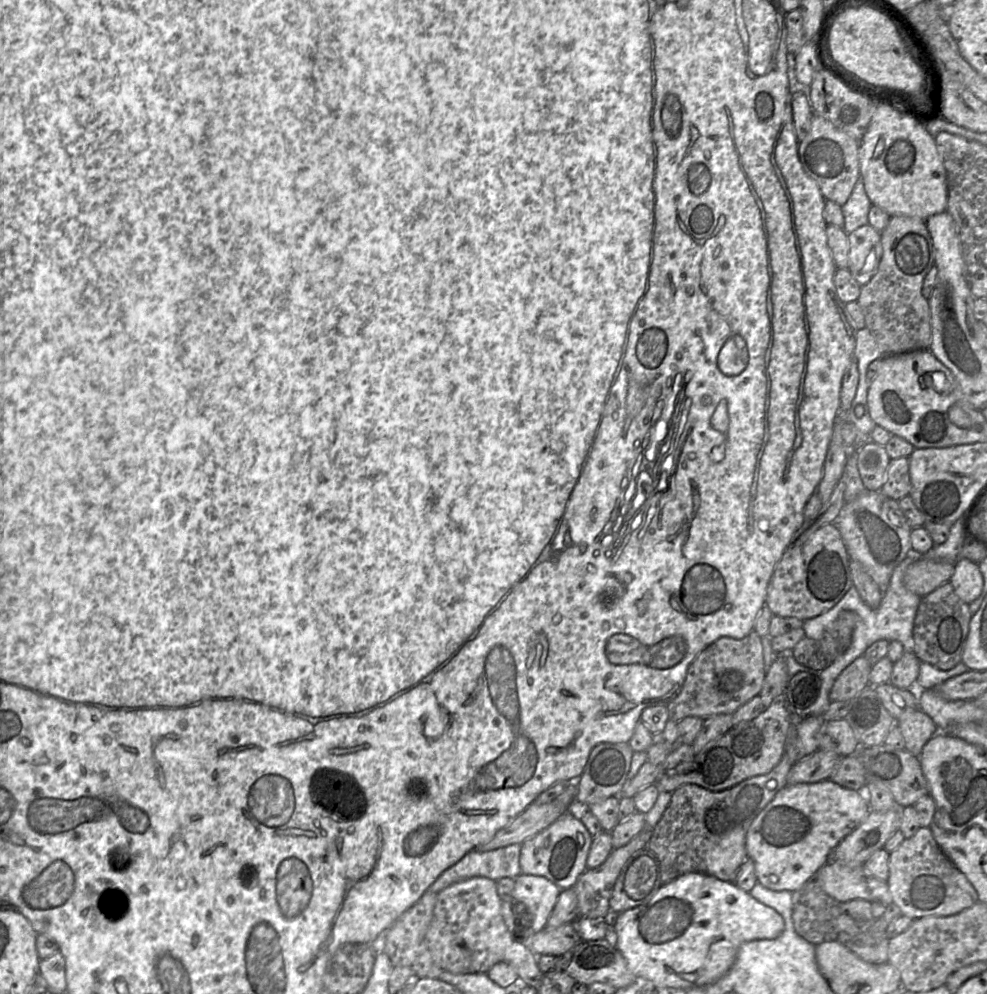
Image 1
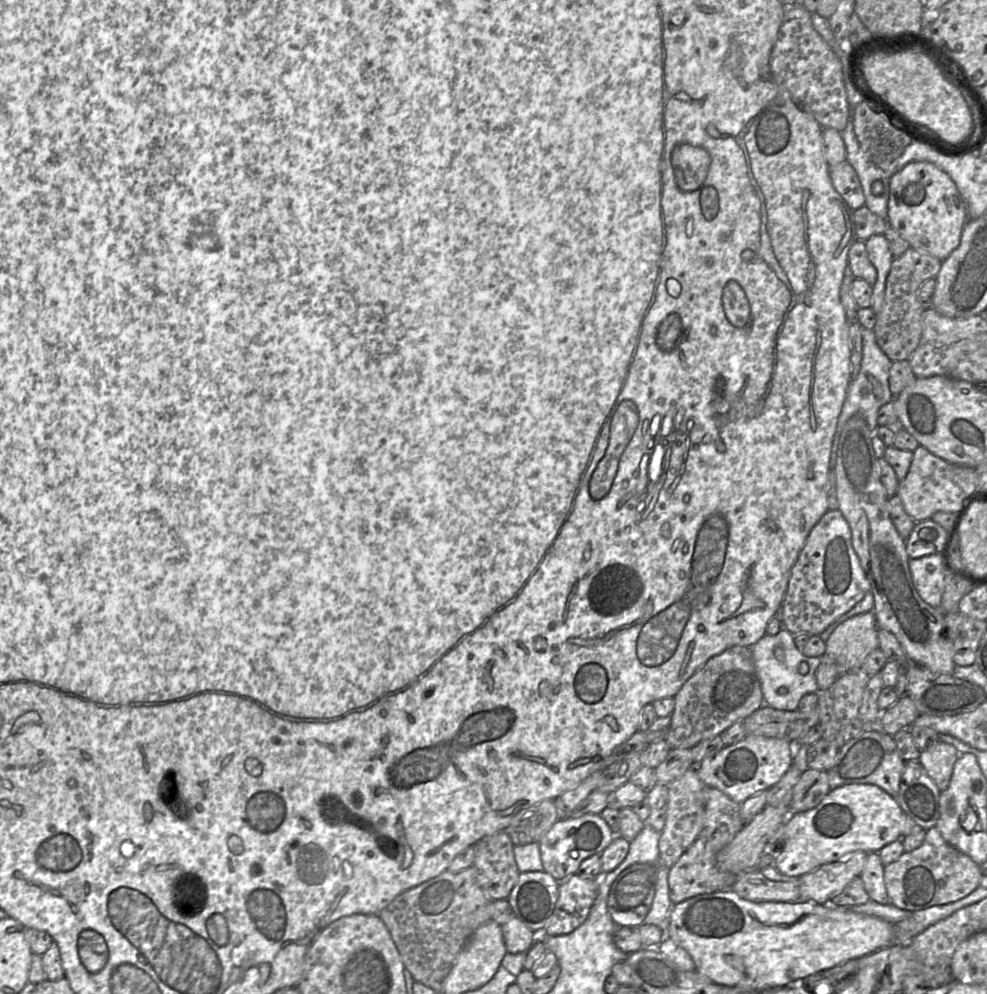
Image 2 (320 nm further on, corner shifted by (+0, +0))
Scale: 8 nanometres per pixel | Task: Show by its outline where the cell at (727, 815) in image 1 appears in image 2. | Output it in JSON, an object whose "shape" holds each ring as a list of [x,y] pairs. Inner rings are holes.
{"shape":[[[709,786],[704,788],[703,796],[705,820],[702,831],[669,871],[669,897],[674,905],[697,895],[731,889],[738,879],[738,875],[718,869],[716,855],[746,825],[740,813],[741,804],[733,801],[721,790]]]}

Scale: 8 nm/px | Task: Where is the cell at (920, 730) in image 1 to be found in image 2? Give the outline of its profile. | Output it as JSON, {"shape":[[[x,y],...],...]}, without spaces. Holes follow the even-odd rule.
{"shape":[[[937,740],[921,751],[918,761],[940,791],[943,791],[950,783],[959,755],[960,752],[953,745]]]}

